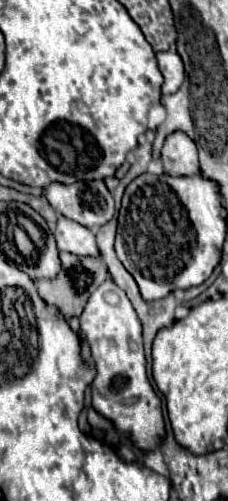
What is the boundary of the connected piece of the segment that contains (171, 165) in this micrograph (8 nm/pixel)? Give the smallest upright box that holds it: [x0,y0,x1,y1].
[161,133,199,177]

